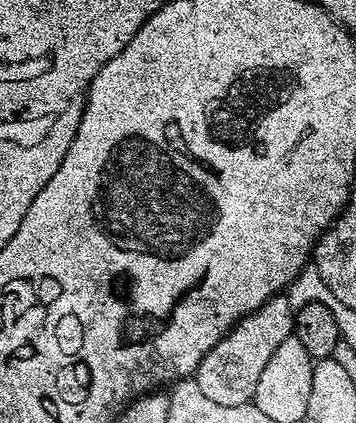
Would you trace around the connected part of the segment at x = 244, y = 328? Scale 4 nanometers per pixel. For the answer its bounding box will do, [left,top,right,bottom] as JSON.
[196,294,295,405]

